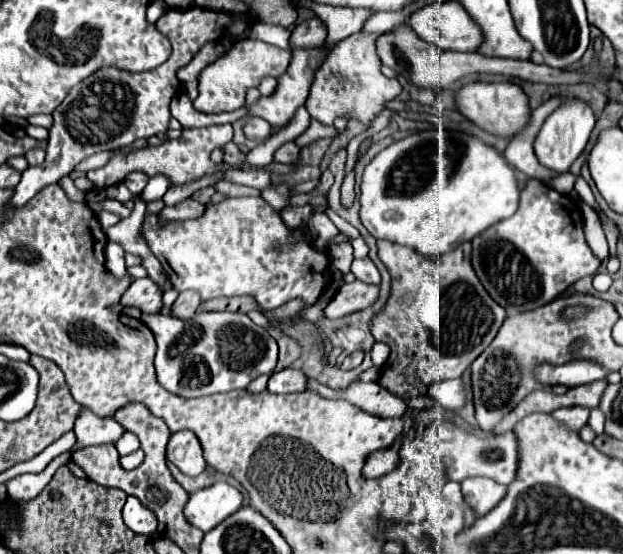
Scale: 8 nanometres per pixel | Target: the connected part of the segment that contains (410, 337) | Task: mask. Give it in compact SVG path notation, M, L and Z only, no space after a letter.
M378 239L378 257L392 273L392 295L386 307L372 319L372 335L376 341L390 347L390 357L380 371L378 385L390 393L412 399L428 395L428 387L436 381L456 379L464 373L468 365L492 343L498 329L506 319L506 309L492 301L482 283L478 281L470 265L470 243L458 245L454 251L448 251L438 257L422 257L410 247L396 245L388 239Z

